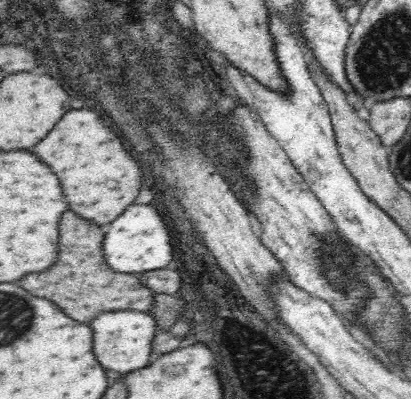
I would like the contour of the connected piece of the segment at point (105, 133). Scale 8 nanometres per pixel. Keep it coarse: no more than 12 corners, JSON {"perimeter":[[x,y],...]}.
{"perimeter":[[95,110],[33,148],[69,208],[113,222],[143,172]]}

